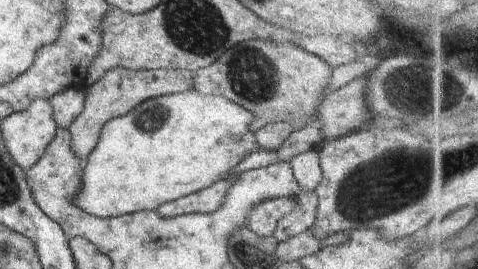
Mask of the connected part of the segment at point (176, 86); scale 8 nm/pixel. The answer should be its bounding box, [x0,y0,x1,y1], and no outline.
[69,67,195,164]

